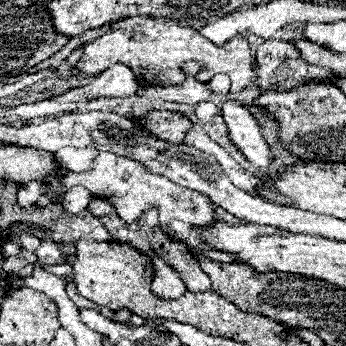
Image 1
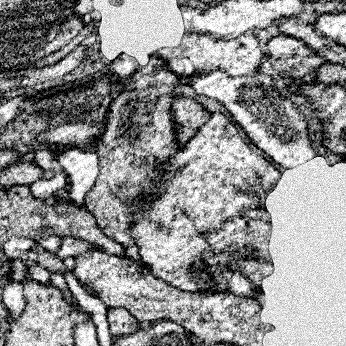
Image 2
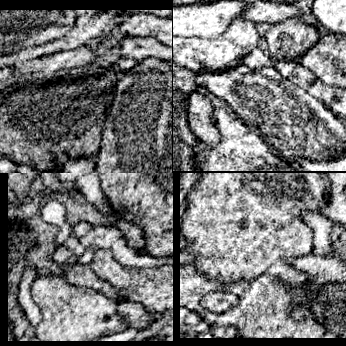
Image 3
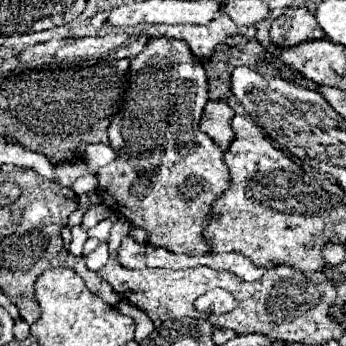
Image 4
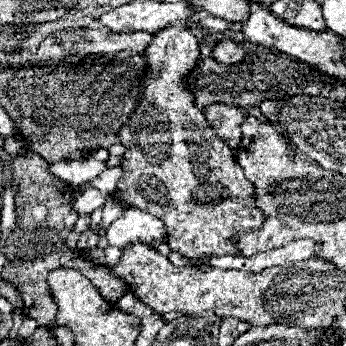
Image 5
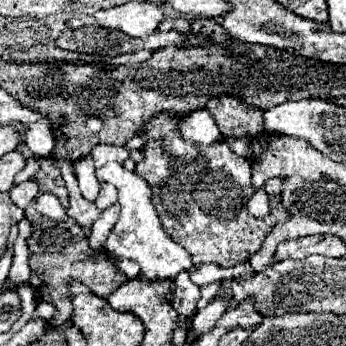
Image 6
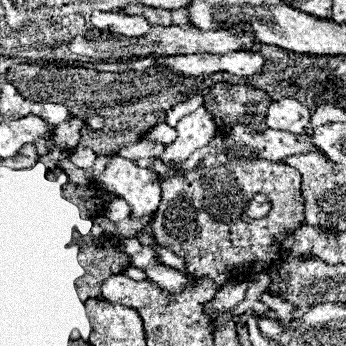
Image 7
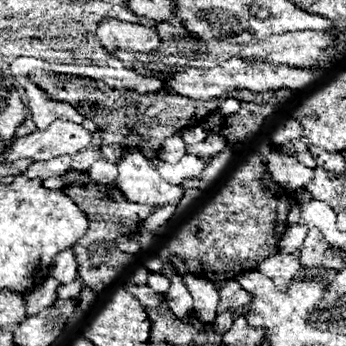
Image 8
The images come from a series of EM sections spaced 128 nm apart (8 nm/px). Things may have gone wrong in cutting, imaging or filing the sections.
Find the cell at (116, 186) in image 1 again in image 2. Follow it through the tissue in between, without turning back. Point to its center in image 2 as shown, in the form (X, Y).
(214, 177)

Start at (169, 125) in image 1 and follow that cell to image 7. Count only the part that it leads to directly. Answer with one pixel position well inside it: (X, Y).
(230, 105)

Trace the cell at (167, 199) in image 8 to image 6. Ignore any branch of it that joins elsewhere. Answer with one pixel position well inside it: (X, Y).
(139, 235)

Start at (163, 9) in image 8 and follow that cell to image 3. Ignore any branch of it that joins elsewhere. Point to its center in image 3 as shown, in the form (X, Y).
(268, 13)

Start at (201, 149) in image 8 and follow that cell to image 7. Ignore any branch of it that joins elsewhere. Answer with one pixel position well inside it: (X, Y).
(165, 134)

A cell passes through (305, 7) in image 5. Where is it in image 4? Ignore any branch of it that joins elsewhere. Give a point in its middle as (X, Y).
(296, 25)

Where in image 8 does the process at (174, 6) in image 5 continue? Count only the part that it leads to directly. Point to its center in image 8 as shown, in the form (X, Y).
(114, 34)

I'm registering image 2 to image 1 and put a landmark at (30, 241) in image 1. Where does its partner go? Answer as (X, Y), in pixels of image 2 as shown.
(30, 243)

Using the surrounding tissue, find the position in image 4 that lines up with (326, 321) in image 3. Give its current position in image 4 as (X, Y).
(324, 327)

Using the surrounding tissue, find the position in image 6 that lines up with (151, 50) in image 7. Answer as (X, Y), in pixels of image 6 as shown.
(154, 50)

